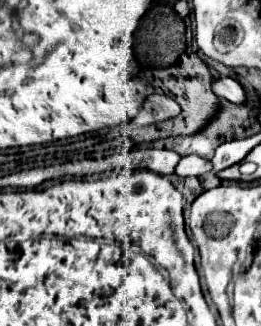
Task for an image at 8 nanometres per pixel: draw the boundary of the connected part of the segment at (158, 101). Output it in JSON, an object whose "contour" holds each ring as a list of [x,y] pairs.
{"contour":[[[150,95],[144,101],[144,105],[142,105],[138,117],[134,119],[134,123],[138,127],[144,127],[144,125],[152,125],[152,123],[172,119],[178,113],[180,113],[180,105],[174,99],[170,99],[168,95]]]}

